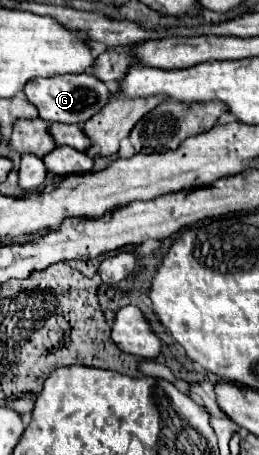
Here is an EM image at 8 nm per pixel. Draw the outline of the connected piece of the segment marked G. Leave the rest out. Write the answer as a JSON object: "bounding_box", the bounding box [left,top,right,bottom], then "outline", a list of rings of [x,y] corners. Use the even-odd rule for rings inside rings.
{"bounding_box":[25,74,109,124],"outline":[[[63,74],[51,78],[35,78],[25,86],[27,100],[39,110],[39,116],[47,122],[65,122],[79,124],[87,122],[87,118],[95,116],[109,102],[109,88],[95,78],[93,74]]]}

